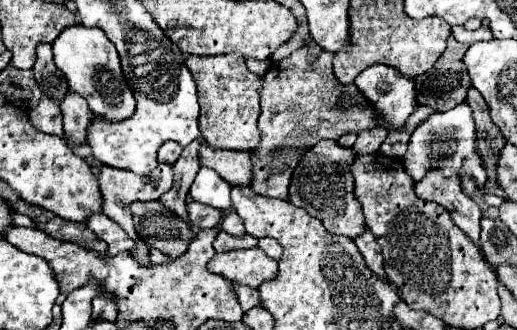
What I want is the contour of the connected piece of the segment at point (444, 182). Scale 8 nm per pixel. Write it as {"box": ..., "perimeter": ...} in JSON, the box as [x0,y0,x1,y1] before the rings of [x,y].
{"box":[415,170,481,244],"perimeter":[[[429,170],[421,182],[415,182],[415,194],[423,200],[437,202],[445,206],[453,222],[475,242],[479,244],[479,220],[481,208],[461,190],[459,178],[445,178],[441,170]]]}

